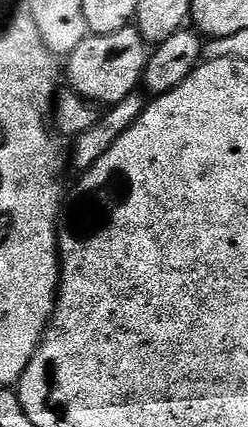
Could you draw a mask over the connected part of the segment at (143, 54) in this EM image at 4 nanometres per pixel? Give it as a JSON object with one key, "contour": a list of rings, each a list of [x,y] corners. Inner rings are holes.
{"contour":[[[134,25],[108,34],[91,34],[66,59],[65,82],[88,102],[110,108],[140,89],[148,57],[149,44]]]}

